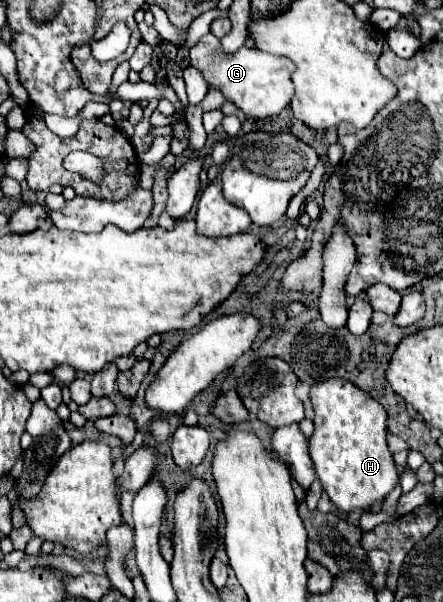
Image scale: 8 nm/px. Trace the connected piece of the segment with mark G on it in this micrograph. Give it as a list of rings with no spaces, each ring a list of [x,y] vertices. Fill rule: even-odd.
[[[212,33],[204,35],[198,45],[190,49],[190,65],[202,73],[208,87],[222,91],[222,95],[248,117],[264,119],[282,113],[294,95],[290,79],[294,73],[294,63],[286,57],[270,55],[254,47],[240,47],[236,53],[224,53],[220,41],[214,41],[212,37]]]

